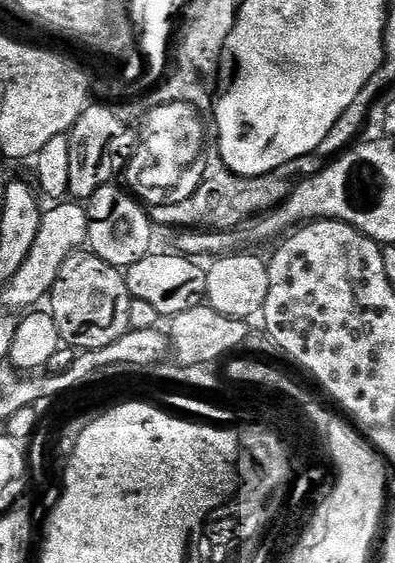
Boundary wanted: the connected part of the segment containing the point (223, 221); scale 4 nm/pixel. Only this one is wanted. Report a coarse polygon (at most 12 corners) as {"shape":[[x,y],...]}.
{"shape":[[206,149],[182,202],[149,206],[154,227],[229,232],[282,206],[327,165],[308,154],[239,176]]}

